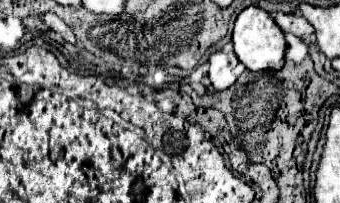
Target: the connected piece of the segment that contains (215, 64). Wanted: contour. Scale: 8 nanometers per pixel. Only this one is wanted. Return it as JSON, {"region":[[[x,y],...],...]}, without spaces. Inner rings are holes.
{"region":[[[228,44],[228,50],[220,48],[220,50],[212,52],[208,58],[208,66],[210,66],[208,78],[210,78],[212,86],[216,90],[226,90],[228,86],[232,86],[236,82],[236,76],[238,76],[238,72],[236,72],[238,64],[240,62],[238,62],[236,54],[232,52],[230,44]]]}

